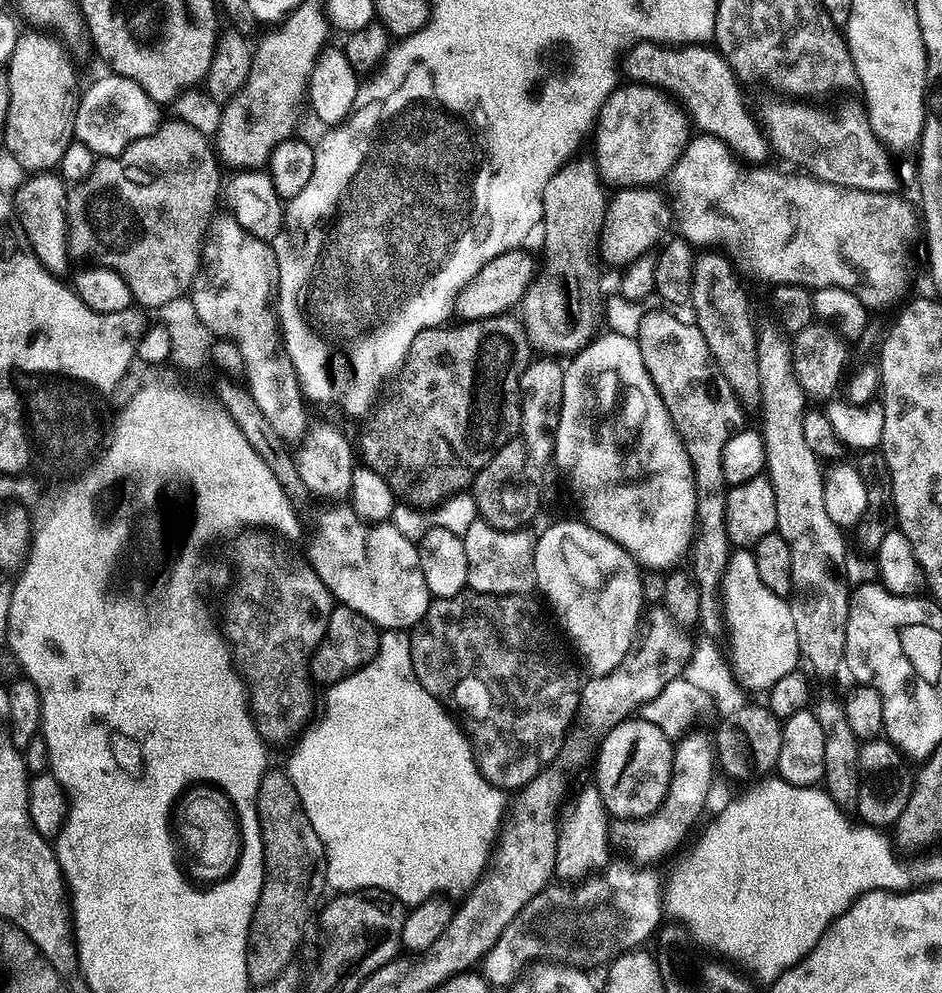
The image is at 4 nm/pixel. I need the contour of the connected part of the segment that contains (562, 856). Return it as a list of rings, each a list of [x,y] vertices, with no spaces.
[[[594,784],[581,790],[573,802],[561,807],[558,818],[555,875],[562,880],[578,880],[590,871],[601,869],[609,863],[608,832],[610,836],[610,817],[601,800],[600,791]]]

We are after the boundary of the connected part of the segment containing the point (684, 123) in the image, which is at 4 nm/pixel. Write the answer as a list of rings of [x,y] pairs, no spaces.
[[[633,82],[625,85],[606,97],[595,117],[596,170],[601,181],[616,184],[612,186],[652,186],[671,173],[690,139],[690,120],[660,89]]]

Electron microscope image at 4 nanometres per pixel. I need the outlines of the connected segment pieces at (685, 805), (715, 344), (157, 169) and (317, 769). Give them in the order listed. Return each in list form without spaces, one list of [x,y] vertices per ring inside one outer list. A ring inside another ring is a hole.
[[[685,731],[674,744],[672,777],[660,809],[645,820],[619,821],[614,828],[615,835],[617,832],[626,843],[648,854],[658,854],[676,847],[703,810],[704,803],[712,792],[712,775],[717,775],[717,772],[718,761],[713,737],[709,733],[707,736],[704,732]]]
[[[716,250],[701,251],[694,262],[694,286],[690,301],[690,309],[696,315],[694,323],[702,338],[706,338],[716,364],[723,370],[733,388],[743,397],[755,397],[760,391],[756,349],[758,328],[757,325],[752,325],[748,296],[744,293],[731,262],[722,253],[712,251]]]
[[[170,118],[156,132],[130,142],[117,156],[96,162],[85,180],[68,188],[68,251],[73,257],[89,256],[89,261],[113,268],[130,286],[132,299],[141,309],[159,310],[191,289],[200,268],[205,237],[218,212],[216,199],[218,202],[222,196],[222,176],[213,141],[194,126]]]
[[[380,646],[373,654],[372,660],[361,667],[359,675],[346,680],[331,692],[331,699],[328,699],[328,716],[325,716],[324,721],[316,724],[310,732],[300,736],[295,744],[297,746],[288,758],[286,771],[298,791],[304,813],[307,814],[314,832],[318,834],[323,844],[325,883],[329,889],[334,888],[333,891],[342,894],[367,890],[381,893],[384,891],[398,901],[408,904],[407,907],[413,908],[431,901],[442,892],[456,896],[455,898],[461,897],[477,883],[487,868],[494,845],[502,832],[500,819],[503,816],[505,819],[506,816],[505,793],[480,773],[480,767],[476,765],[476,755],[472,753],[472,744],[459,719],[420,685],[412,669],[412,659],[407,646],[400,648]]]

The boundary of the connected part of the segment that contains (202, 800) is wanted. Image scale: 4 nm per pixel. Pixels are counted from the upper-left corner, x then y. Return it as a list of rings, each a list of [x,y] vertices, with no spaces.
[[[194,778],[192,782],[208,782],[208,788],[198,788],[188,792],[176,808],[176,832],[174,840],[184,840],[188,842],[186,848],[182,850],[180,858],[186,866],[186,872],[194,874],[196,885],[203,885],[211,881],[217,875],[220,864],[235,861],[240,855],[240,851],[247,845],[244,840],[244,830],[240,830],[240,822],[236,816],[238,804],[232,798],[232,794],[222,786],[216,786],[220,782],[212,778]]]

